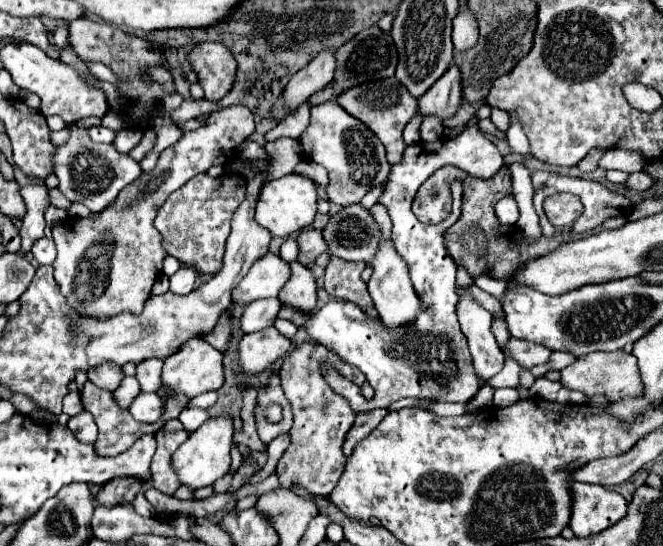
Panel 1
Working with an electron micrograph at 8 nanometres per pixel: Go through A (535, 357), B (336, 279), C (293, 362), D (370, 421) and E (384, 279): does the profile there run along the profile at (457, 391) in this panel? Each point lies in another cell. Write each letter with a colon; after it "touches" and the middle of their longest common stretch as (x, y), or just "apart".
A: apart
B: touches (357, 306)
C: touches (323, 346)
D: touches (371, 409)
E: touches (407, 271)

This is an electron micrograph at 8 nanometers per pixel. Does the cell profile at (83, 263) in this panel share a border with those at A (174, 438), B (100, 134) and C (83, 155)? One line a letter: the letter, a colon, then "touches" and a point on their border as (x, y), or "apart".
A: apart
B: apart
C: touches (119, 194)

